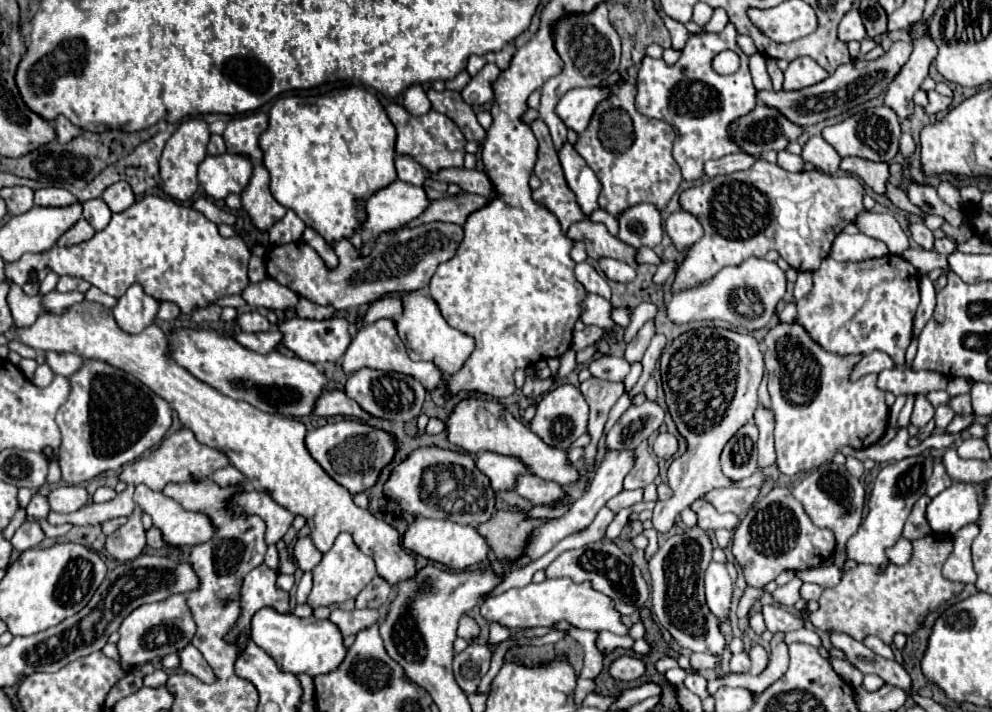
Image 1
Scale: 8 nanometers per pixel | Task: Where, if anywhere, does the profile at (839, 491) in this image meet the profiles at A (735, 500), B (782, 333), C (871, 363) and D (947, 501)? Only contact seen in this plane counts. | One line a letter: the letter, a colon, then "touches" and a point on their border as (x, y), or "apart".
A: apart
B: touches (817, 467)
C: apart
D: apart

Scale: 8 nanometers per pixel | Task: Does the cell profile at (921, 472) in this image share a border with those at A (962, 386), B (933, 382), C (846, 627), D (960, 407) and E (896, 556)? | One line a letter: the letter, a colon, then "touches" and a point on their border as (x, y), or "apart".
A: apart
B: apart
C: touches (875, 566)
D: apart
E: touches (888, 548)

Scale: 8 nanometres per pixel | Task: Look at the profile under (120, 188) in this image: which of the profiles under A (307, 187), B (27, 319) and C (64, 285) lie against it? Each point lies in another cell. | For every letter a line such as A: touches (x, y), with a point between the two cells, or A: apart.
A: apart
B: apart
C: apart

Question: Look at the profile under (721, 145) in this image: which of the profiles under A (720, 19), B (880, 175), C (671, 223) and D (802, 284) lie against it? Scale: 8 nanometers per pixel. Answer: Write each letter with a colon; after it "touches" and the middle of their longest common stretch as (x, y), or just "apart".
A: touches (716, 32)
B: apart
C: apart
D: apart

